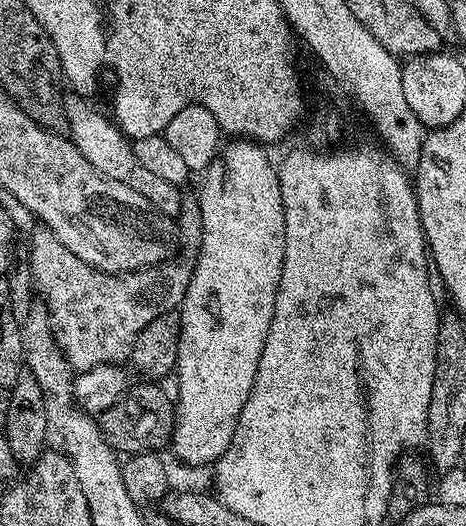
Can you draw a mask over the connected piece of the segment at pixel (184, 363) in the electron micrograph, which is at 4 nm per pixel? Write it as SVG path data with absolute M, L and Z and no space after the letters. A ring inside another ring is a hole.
M232 141L228 147L228 163L213 162L207 172L208 191L198 195L198 206L200 208L200 256L192 267L192 276L188 281L188 288L184 299L180 302L178 314L180 317L180 340L178 341L178 357L176 358L176 395L174 391L174 426L172 429L171 450L176 450L180 459L188 463L208 463L219 459L221 453L227 449L232 440L232 433L236 428L236 422L240 416L242 405L250 397L250 389L254 385L254 377L258 369L258 361L268 325L272 320L272 309L276 300L276 287L280 284L280 273L284 264L284 206L282 205L282 193L280 192L280 177L275 166L268 164L268 159L263 155L259 146L248 141Z

